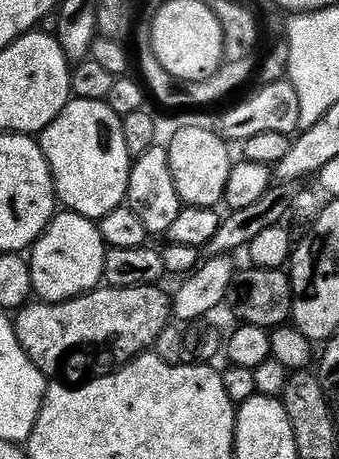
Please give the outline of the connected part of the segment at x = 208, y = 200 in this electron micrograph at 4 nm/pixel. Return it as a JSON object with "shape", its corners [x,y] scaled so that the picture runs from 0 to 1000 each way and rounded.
{"shape":[[[537,277],[496,309],[507,390],[552,451],[640,453],[664,436],[673,386],[693,349],[678,346],[681,314],[640,283],[631,285],[608,277]]]}

